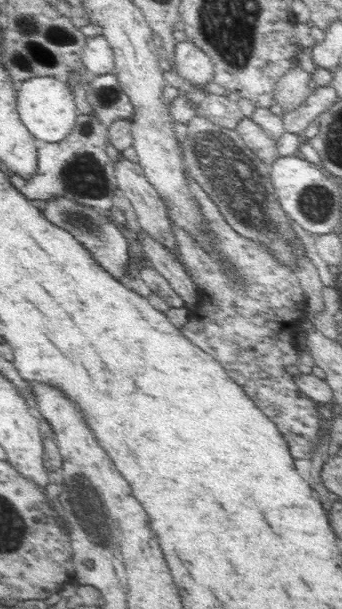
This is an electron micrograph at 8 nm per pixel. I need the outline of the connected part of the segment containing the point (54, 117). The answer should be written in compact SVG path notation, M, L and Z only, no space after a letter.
M35 77L17 84L16 108L19 117L29 133L40 143L57 143L67 139L79 116L73 99L71 89L55 77Z

